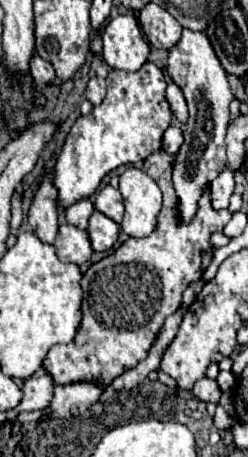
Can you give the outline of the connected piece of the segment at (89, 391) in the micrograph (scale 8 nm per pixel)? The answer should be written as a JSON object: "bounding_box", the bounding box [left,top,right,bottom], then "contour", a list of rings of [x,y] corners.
{"bounding_box":[50,381,104,419],"contour":[[[78,381],[78,383],[70,383],[70,385],[58,385],[54,389],[54,399],[50,403],[52,415],[54,419],[62,419],[62,417],[70,417],[76,413],[84,413],[92,403],[98,401],[98,397],[102,395],[104,385],[100,381]]]}

